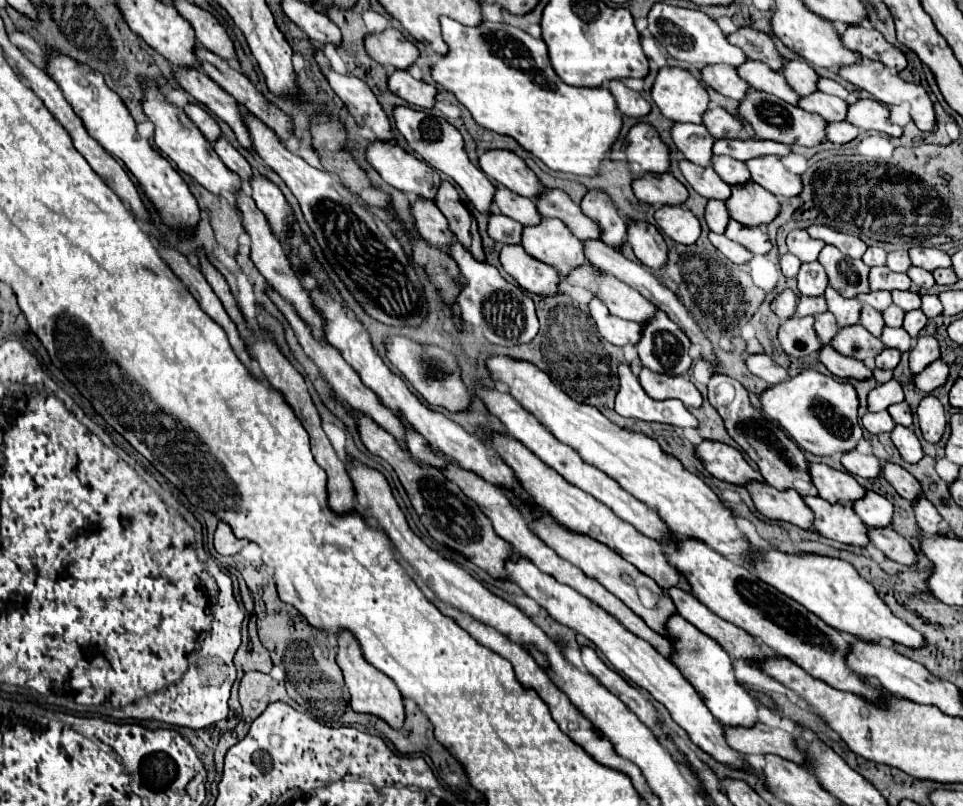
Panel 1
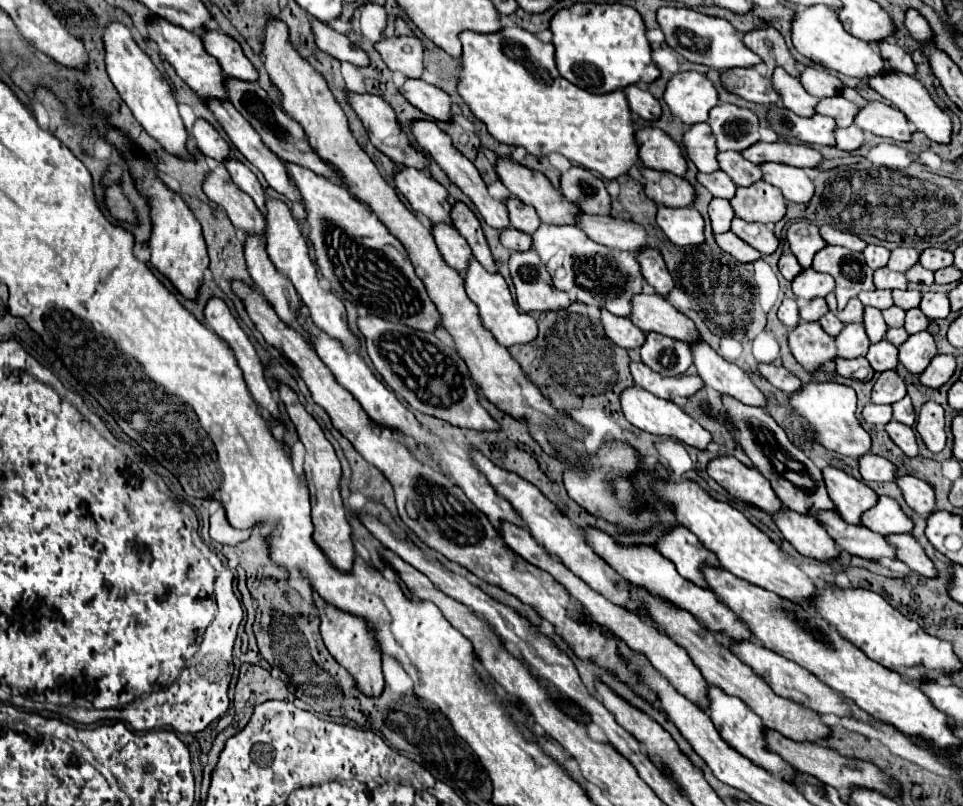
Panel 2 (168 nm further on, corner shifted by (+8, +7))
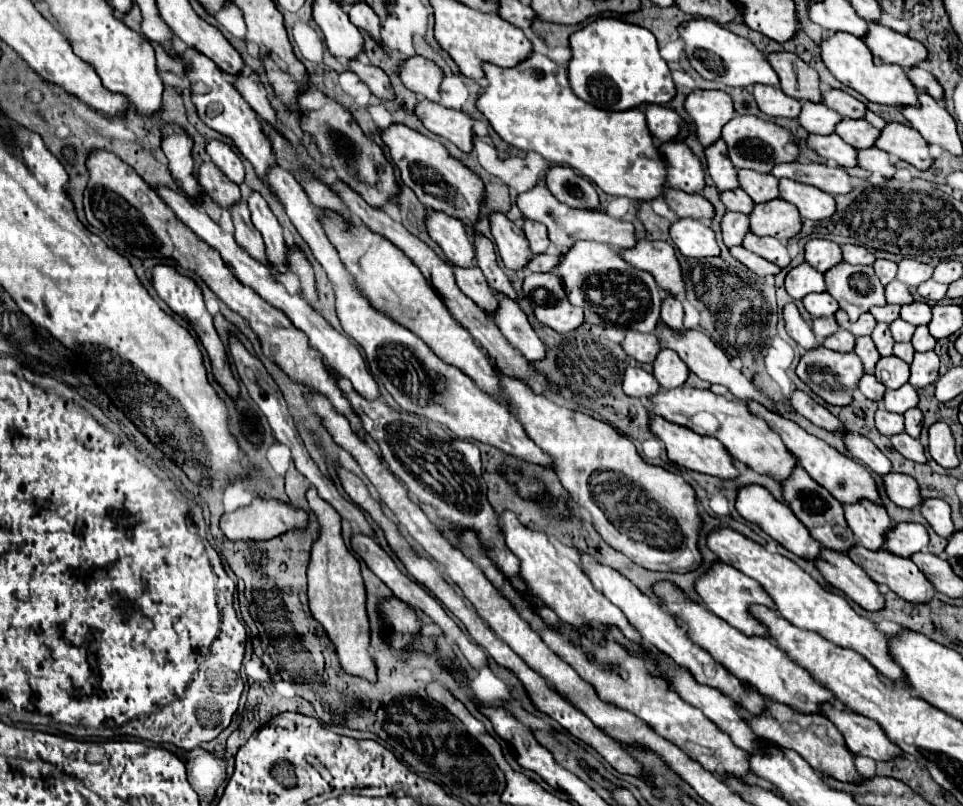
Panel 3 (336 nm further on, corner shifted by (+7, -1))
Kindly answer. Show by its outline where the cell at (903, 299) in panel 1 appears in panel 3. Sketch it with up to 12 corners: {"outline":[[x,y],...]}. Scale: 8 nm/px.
{"outline":[[913,302],[901,308],[901,318],[913,326],[927,326],[931,306]]}

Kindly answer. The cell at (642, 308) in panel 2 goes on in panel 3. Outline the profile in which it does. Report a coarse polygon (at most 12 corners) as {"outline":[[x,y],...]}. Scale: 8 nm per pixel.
{"outline":[[703,332],[655,334],[701,380],[725,386],[741,402],[779,412],[761,388],[729,364]]}

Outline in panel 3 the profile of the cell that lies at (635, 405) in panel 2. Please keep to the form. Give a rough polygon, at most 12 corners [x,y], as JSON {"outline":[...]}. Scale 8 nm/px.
{"outline":[[661,418],[651,430],[671,462],[721,480],[739,476],[727,448]]}

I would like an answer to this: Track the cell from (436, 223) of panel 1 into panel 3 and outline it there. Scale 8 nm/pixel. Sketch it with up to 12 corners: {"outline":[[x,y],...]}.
{"outline":[[477,266],[461,270],[455,280],[485,314],[495,314],[499,300]]}

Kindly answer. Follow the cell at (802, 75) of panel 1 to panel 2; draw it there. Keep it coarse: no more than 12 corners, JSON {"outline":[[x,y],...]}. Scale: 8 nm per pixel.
{"outline":[[806,66],[800,76],[804,90],[816,98],[836,96],[842,82]]}

